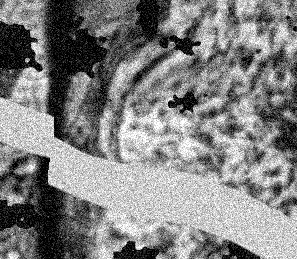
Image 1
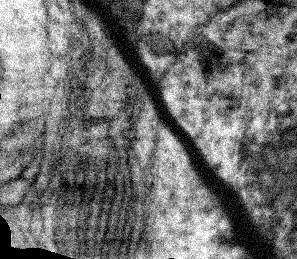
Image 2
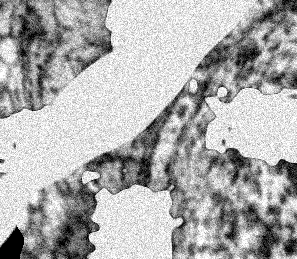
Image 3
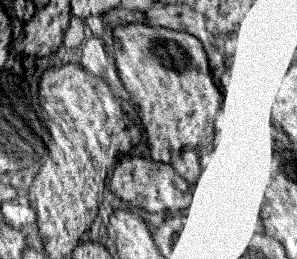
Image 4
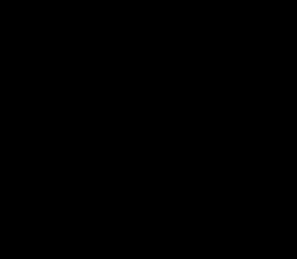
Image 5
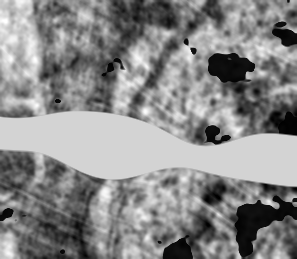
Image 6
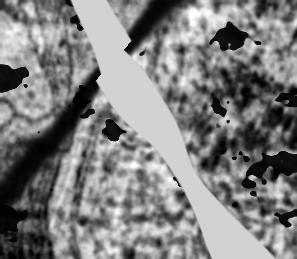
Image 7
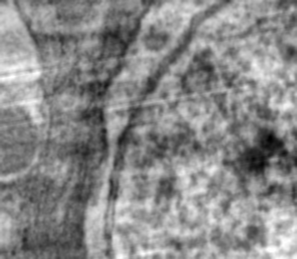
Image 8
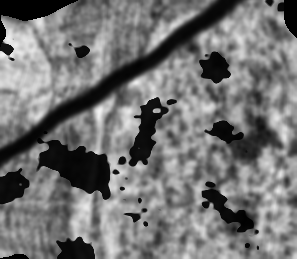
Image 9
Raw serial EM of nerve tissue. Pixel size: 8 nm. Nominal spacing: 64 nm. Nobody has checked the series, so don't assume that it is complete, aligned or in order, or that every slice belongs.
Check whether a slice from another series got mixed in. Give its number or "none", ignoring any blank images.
4

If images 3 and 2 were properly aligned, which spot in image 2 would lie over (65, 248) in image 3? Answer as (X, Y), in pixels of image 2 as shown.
(48, 210)

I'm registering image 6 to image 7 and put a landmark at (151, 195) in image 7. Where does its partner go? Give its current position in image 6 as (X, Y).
(174, 217)

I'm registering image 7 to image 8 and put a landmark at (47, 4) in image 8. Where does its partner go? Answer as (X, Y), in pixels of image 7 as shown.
(52, 30)

